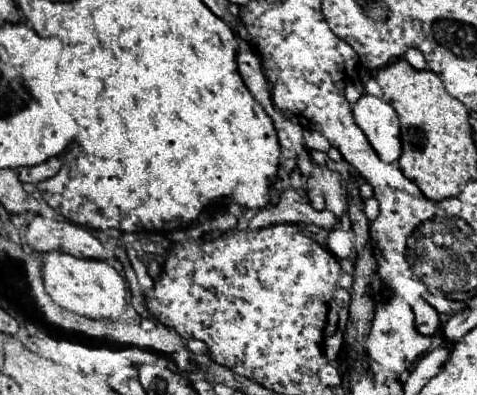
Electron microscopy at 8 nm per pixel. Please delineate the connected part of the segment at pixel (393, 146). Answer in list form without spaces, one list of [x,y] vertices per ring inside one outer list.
[[[364,93],[352,105],[352,117],[378,157],[384,163],[394,163],[400,155],[398,115],[394,107],[378,97],[370,97]]]

